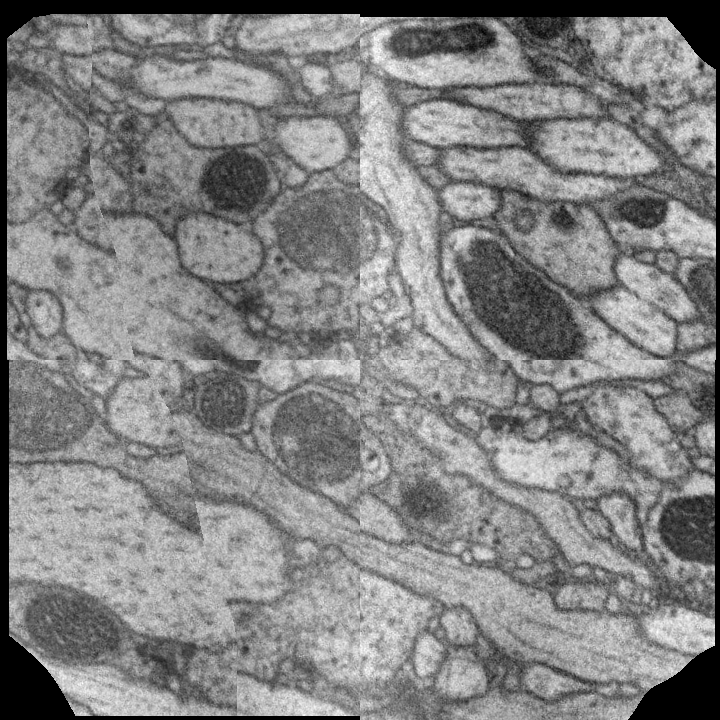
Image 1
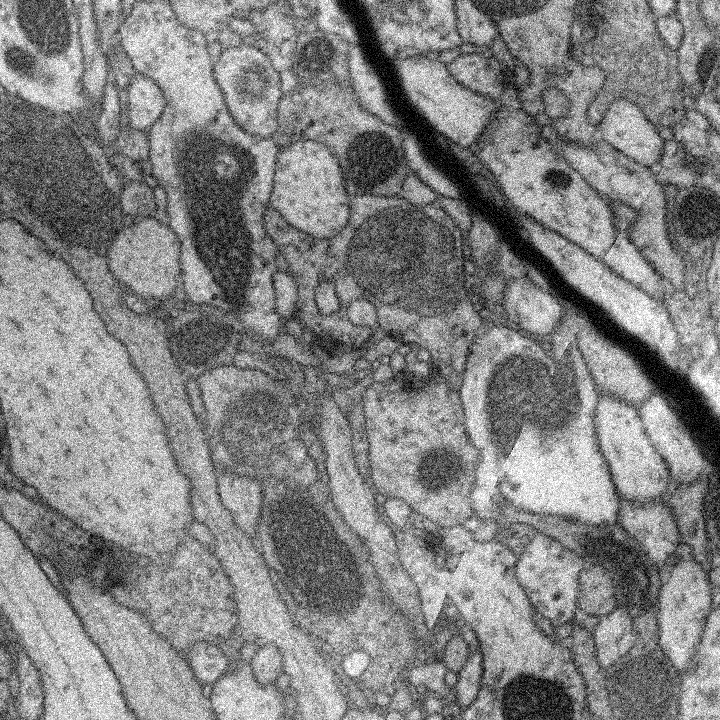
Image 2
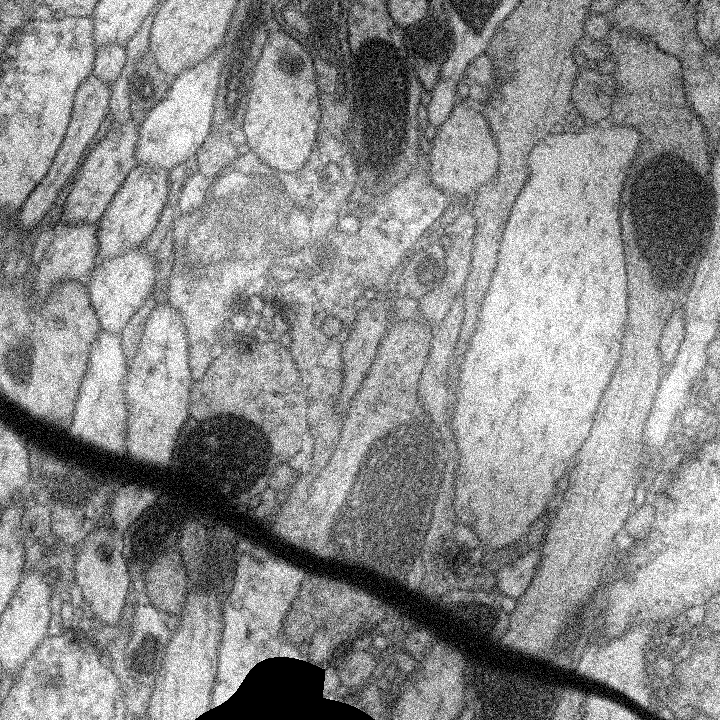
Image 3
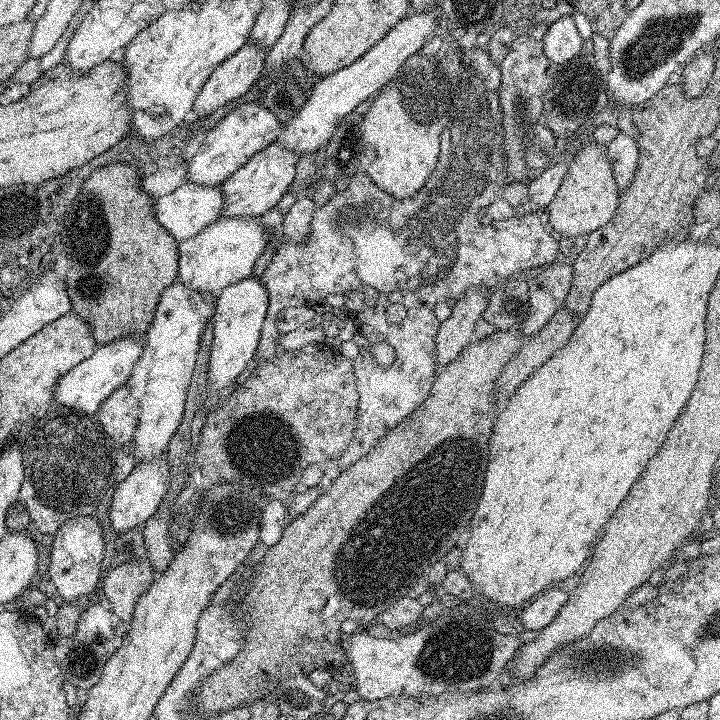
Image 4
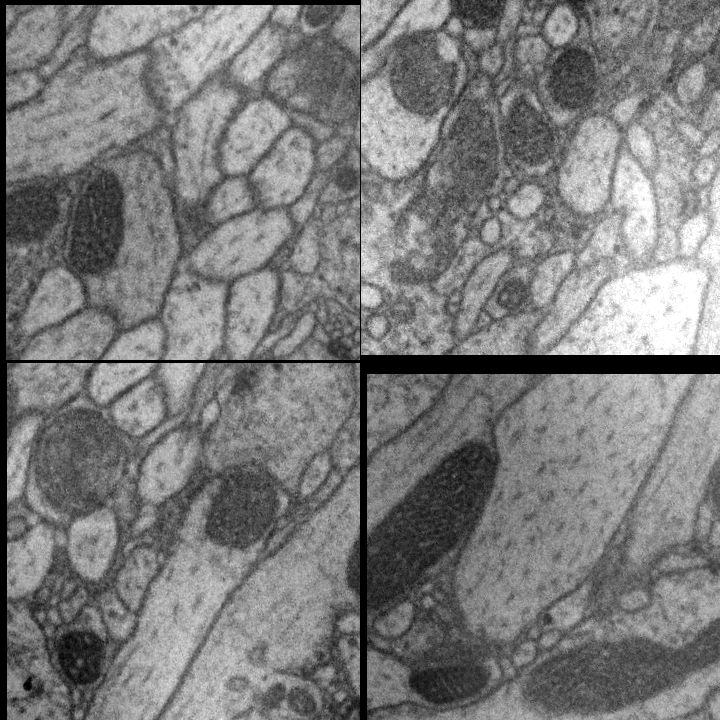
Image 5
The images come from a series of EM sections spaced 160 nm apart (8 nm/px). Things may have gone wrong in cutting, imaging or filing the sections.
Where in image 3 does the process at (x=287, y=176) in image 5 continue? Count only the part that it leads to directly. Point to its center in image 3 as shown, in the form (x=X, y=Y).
(x=134, y=211)

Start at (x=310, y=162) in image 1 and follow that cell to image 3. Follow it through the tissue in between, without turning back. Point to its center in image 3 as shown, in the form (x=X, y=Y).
(x=171, y=133)

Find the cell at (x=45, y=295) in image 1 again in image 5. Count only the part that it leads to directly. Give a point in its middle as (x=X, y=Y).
(x=558, y=29)

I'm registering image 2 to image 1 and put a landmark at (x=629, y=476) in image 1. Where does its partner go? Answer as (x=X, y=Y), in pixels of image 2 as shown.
(x=511, y=621)

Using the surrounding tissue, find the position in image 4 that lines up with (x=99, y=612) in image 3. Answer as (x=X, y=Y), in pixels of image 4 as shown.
(x=63, y=607)

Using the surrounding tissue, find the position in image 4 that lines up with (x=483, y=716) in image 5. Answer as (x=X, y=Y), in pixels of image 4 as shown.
(x=476, y=702)

